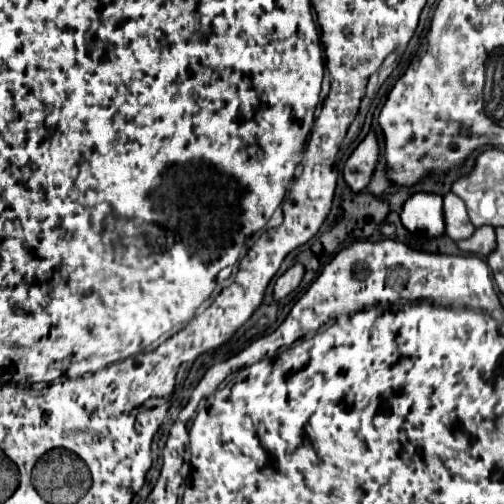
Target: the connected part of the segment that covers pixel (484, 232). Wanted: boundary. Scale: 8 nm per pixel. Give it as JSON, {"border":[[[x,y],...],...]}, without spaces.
{"border":[[[479,228],[479,230],[475,230],[475,234],[473,234],[469,240],[457,242],[457,246],[459,246],[463,252],[479,254],[481,258],[485,258],[485,256],[489,256],[489,254],[497,248],[495,228]]]}

